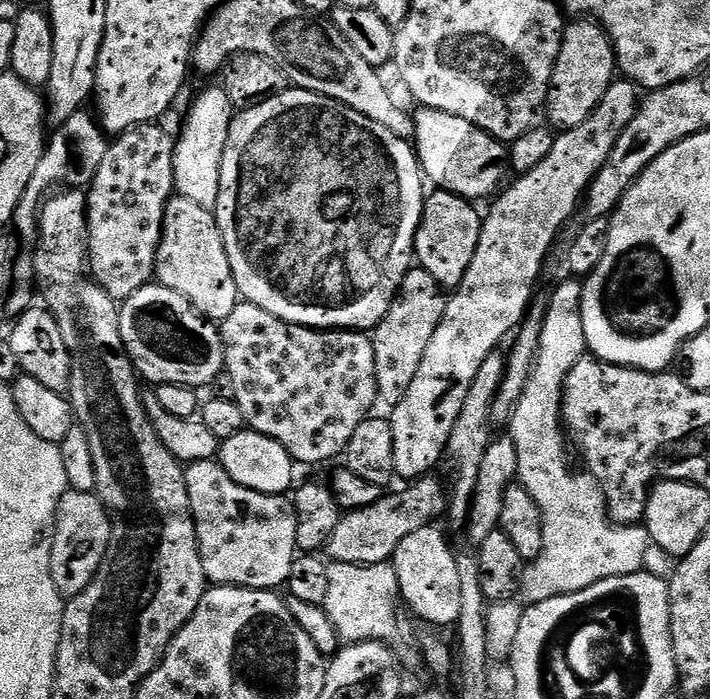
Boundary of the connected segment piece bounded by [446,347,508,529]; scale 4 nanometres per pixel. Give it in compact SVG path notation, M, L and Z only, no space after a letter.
M503 347L495 348L486 356L486 359L478 368L477 377L470 386L470 391L466 394L466 402L462 402L462 414L458 414L458 422L454 422L454 430L450 430L448 439L448 450L446 453L446 465L452 471L452 484L450 480L450 491L448 492L448 511L446 521L452 528L463 529L468 523L468 515L472 509L472 499L478 486L478 472L482 470L482 458L486 458L486 450L491 446L494 439L492 424L494 417L492 414L492 404L496 400L496 394L504 380L505 366L508 361L508 352Z

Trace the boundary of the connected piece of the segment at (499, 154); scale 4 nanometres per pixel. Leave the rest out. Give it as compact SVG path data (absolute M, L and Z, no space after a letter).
M423 106L415 110L416 158L429 185L436 184L432 186L453 192L455 196L462 196L469 202L480 202L483 196L491 197L501 191L505 183L504 175L510 172L510 152L501 141L466 122L466 118Z

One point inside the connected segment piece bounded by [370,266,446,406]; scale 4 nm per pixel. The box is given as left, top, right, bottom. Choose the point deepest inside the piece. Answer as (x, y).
(400, 340)

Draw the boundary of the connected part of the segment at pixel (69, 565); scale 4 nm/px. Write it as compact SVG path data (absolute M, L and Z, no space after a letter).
M69 490L58 502L56 533L52 535L52 577L60 595L71 598L82 594L98 574L100 561L110 546L112 520L95 492Z

